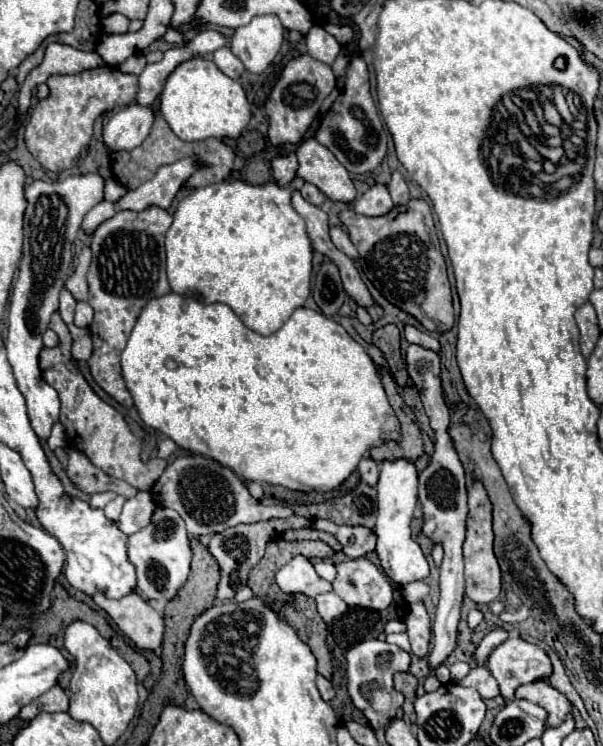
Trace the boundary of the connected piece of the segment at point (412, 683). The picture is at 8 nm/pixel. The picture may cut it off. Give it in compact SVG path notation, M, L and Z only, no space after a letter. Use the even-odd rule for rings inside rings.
M397 672L395 674L395 688L405 696L405 704L403 704L403 712L411 718L411 722L415 722L415 710L413 710L413 702L415 702L415 688L417 688L417 678L411 672Z

